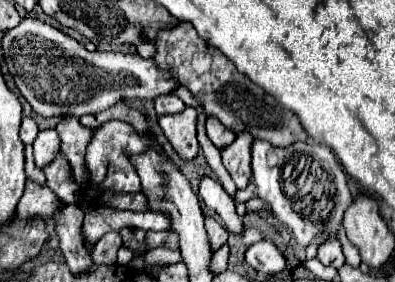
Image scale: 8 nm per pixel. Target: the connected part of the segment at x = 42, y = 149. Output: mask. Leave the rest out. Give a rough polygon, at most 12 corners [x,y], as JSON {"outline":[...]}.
{"outline":[[40,130],[34,140],[36,166],[44,168],[60,152],[56,130]]}

